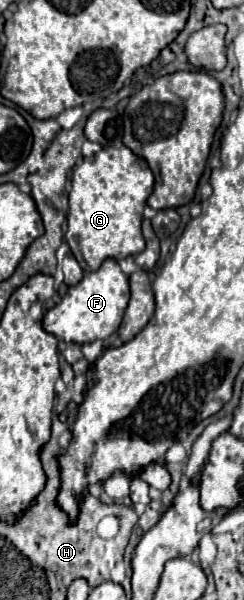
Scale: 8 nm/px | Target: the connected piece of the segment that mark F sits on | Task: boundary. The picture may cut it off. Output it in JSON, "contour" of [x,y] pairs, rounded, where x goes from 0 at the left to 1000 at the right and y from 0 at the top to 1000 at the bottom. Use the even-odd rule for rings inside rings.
{"contour":[[[434,433],[393,453],[369,453],[311,477],[279,480],[279,490],[254,497],[254,503],[197,517],[172,533],[172,543],[189,553],[221,557],[270,573],[352,573],[385,567],[426,567],[484,550],[525,500],[525,460],[492,450],[475,433]]]}

